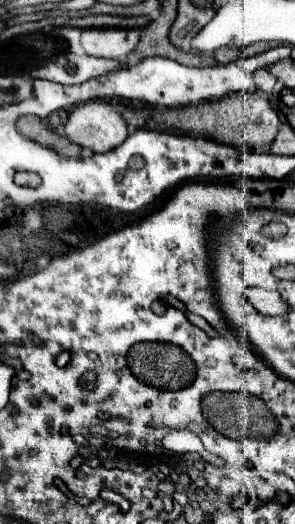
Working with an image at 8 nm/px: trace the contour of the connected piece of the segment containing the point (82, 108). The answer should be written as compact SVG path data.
M105 100L78 105L65 124L65 134L93 152L107 152L119 146L129 130L123 116Z

